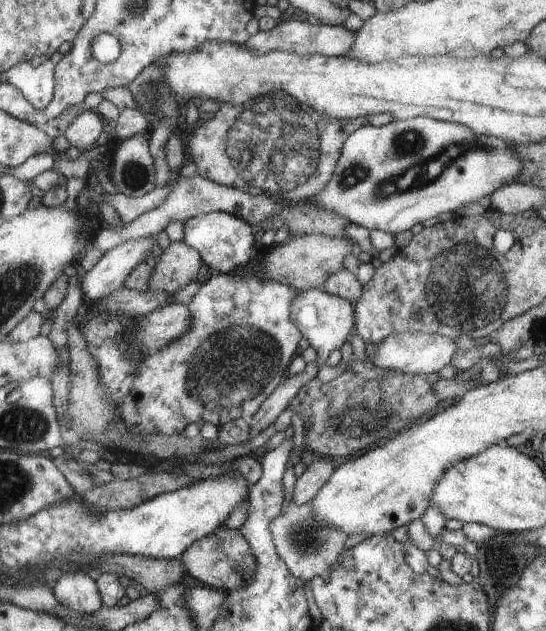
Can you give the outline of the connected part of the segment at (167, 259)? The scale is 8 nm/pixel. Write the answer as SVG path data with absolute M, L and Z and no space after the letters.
M174 241L161 250L148 277L148 289L172 295L196 279L200 270L200 257L184 241Z

